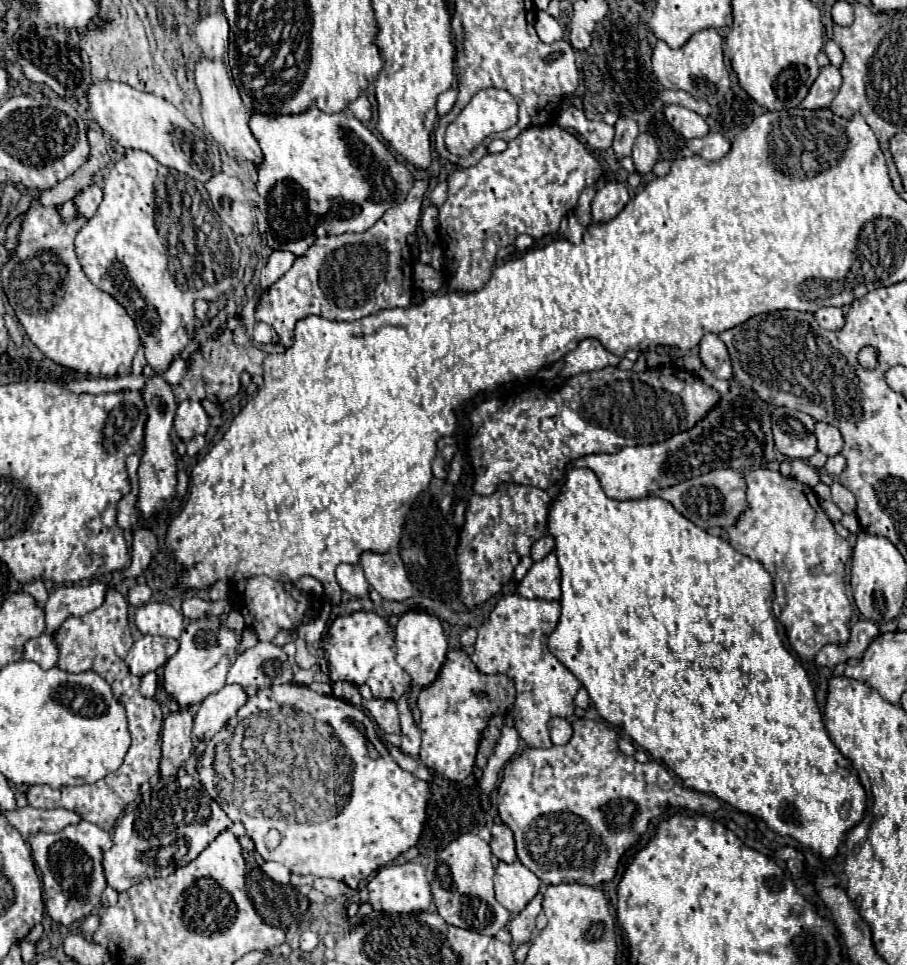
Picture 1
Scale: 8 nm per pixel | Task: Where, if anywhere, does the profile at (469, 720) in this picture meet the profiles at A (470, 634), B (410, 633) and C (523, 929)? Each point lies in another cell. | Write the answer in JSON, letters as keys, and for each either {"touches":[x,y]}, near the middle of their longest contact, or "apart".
{"A":{"touches":[464,651]},"B":{"touches":[438,673]},"C":"apart"}

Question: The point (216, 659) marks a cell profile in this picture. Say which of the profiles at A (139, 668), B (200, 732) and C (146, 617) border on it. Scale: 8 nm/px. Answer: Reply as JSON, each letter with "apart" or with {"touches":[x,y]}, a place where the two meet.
{"A":{"touches":[174,653]},"B":{"touches":[212,693]},"C":{"touches":[182,629]}}

